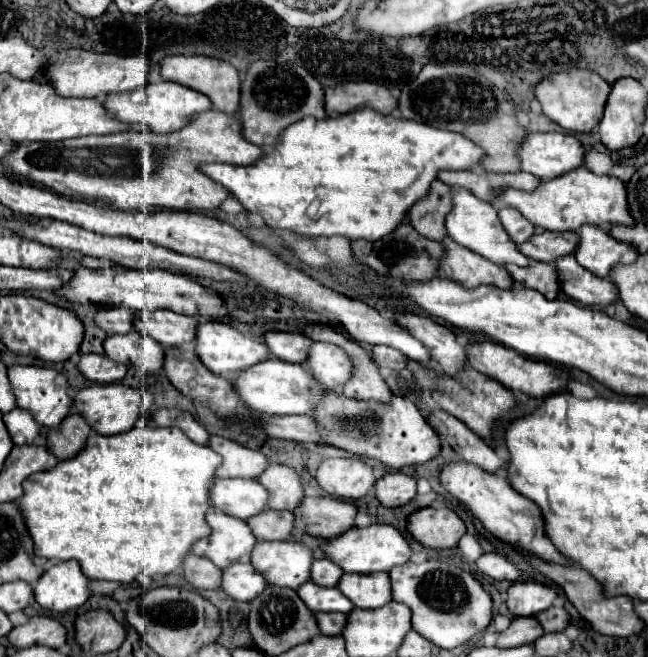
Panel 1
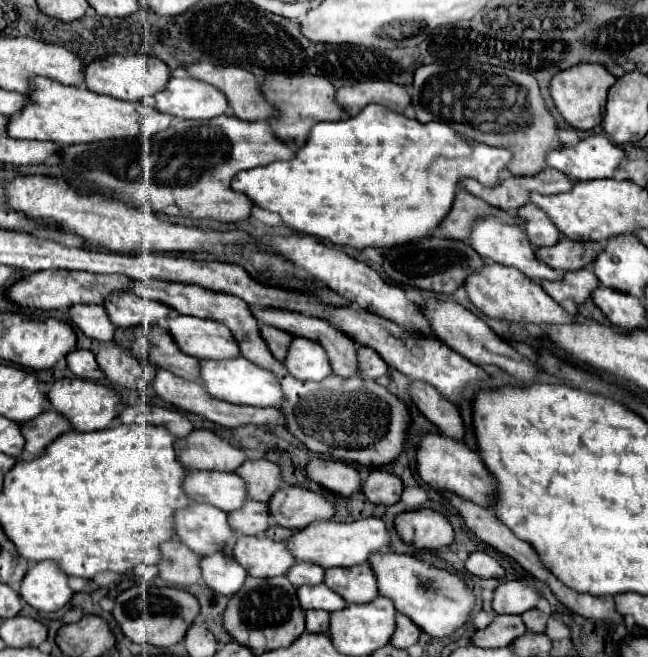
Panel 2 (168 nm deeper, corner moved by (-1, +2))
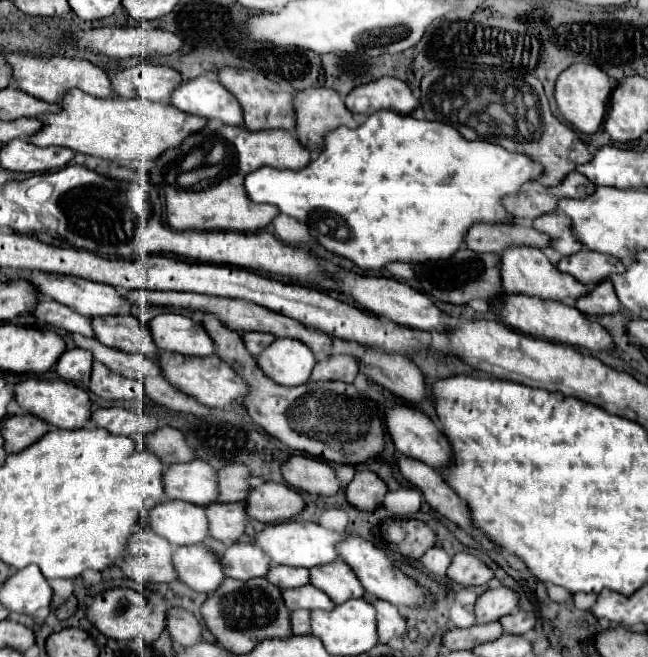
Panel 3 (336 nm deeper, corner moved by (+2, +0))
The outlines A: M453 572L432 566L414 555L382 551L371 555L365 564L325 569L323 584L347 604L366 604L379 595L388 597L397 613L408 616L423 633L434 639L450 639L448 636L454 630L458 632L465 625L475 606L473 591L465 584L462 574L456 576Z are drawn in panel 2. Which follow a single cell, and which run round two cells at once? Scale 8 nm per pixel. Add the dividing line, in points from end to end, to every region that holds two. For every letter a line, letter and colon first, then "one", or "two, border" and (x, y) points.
A: two, border (367, 563), (375, 575), (375, 584), (378, 587), (379, 594)

